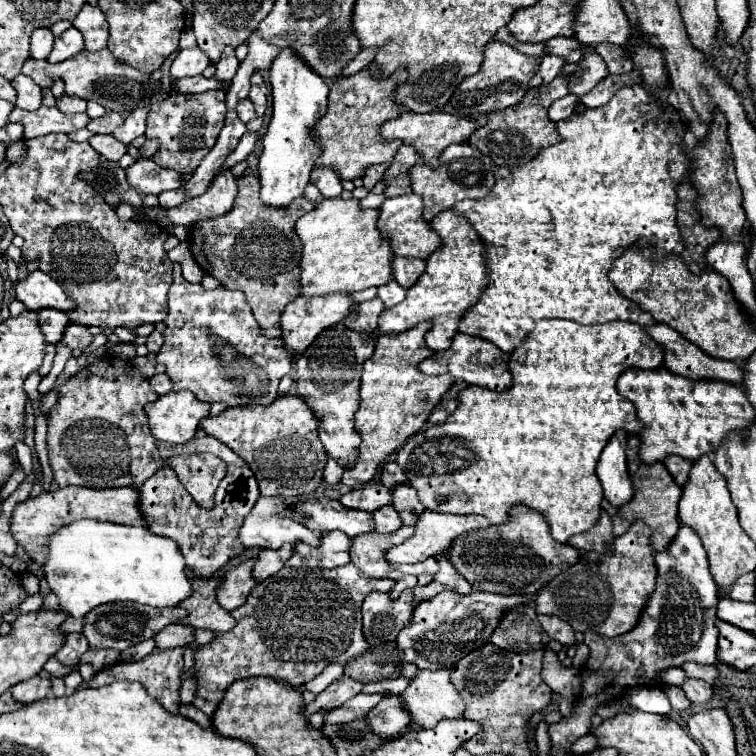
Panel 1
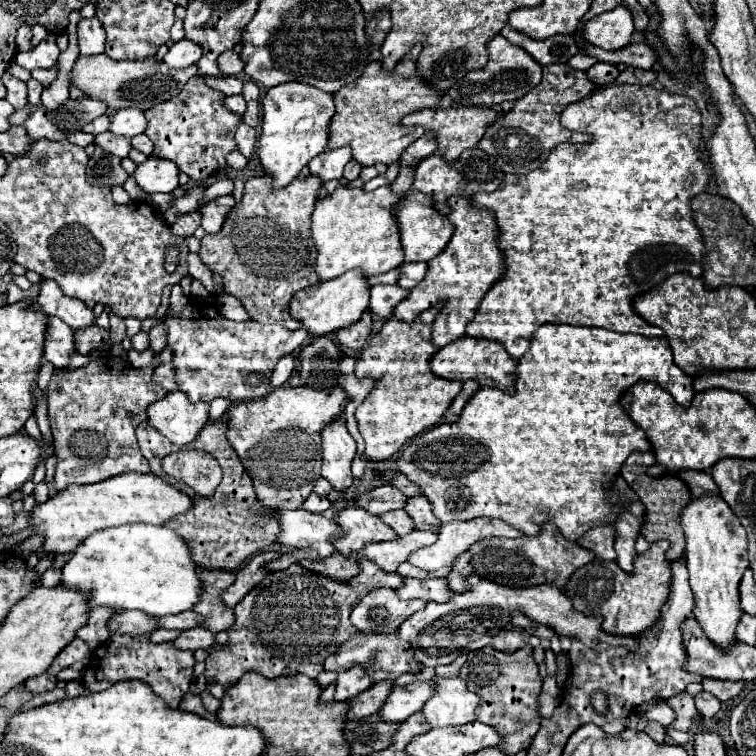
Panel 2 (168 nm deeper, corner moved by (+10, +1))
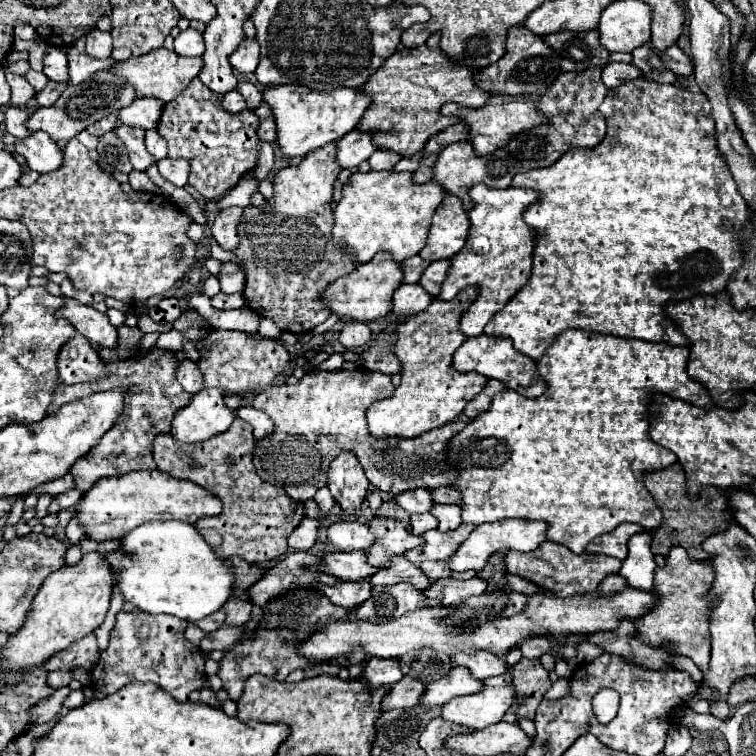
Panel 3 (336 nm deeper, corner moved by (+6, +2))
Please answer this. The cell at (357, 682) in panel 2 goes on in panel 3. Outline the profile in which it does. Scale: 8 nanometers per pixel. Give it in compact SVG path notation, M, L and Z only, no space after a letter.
M371 657L361 671L361 681L365 681L369 687L385 687L395 685L403 677L397 659L379 659Z

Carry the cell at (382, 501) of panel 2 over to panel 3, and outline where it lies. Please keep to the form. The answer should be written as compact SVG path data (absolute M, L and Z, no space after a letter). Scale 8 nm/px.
M409 489L405 493L399 493L395 497L395 503L409 513L427 513L433 505L433 499L427 489Z

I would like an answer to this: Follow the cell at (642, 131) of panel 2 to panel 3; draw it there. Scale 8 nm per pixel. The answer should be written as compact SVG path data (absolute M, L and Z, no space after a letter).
M639 77L637 81L627 81L625 85L619 85L615 89L609 89L605 101L599 107L599 113L607 121L607 133L605 139L593 147L593 149L569 149L567 153L561 155L557 163L545 169L535 169L531 173L517 173L511 181L511 187L525 187L525 189L535 189L539 193L539 199L525 207L523 219L533 231L535 237L535 251L533 251L533 269L527 285L515 293L505 307L485 325L483 333L489 337L511 337L513 347L537 361L545 349L553 343L553 339L569 329L585 329L585 331L595 331L595 333L605 333L605 335L617 335L617 337L635 337L635 339L645 339L645 341L663 341L671 343L671 335L681 337L681 345L687 345L689 341L677 333L673 321L663 313L663 307L669 301L681 301L687 297L693 297L697 293L719 293L725 289L729 277L733 275L733 269L741 265L741 251L739 245L735 243L733 231L745 225L747 221L747 203L739 195L737 185L729 173L729 167L725 165L717 141L715 141L715 121L711 119L711 105L709 99L703 93L693 93L689 89L677 87L677 85L661 85L655 81L647 81Z

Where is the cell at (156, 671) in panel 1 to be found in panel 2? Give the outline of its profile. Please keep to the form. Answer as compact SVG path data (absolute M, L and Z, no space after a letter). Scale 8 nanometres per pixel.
M111 634L95 656L97 658L93 658L93 662L83 674L83 684L89 692L105 690L109 688L109 684L115 684L121 680L143 680L171 708L179 708L181 698L189 692L195 658L191 650L179 650L173 646L173 642L153 644L149 640L149 634L137 634L137 636Z

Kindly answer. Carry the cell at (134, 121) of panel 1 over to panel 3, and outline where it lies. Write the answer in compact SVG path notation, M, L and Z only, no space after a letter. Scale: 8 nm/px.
M143 97L143 99L135 99L133 105L125 107L119 111L119 121L123 125L131 125L131 127L141 127L141 129L153 129L161 117L163 111L163 103L151 97Z

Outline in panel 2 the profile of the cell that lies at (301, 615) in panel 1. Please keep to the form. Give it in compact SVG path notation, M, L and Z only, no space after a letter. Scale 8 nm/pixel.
M361 556L361 564L361 574L353 578L349 586L313 574L299 564L267 574L265 580L255 590L251 590L243 598L243 602L235 606L235 630L245 628L249 632L255 632L255 642L227 644L219 650L213 650L205 660L207 690L215 698L221 698L225 690L231 688L245 672L257 672L273 680L279 676L293 676L295 668L303 662L303 656L311 660L313 656L319 656L321 650L325 650L325 658L335 654L345 640L357 634L355 626L349 620L353 606L375 588L403 586L403 576L399 576L397 572L385 572L365 556Z

